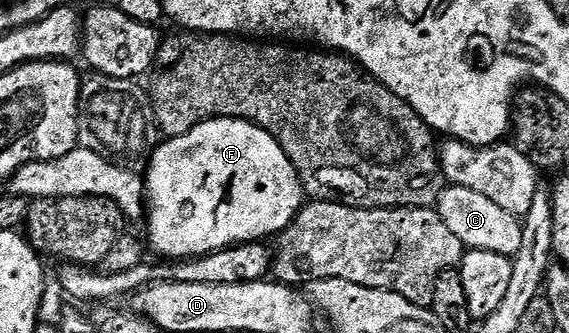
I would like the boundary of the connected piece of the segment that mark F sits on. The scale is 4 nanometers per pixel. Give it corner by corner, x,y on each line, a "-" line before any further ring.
214,117
210,121
202,121
184,135
161,143
163,145
159,149
157,146
149,154
150,166
144,170
145,200
148,202
148,212
144,217
145,240
149,252
159,253
162,256
159,258
202,257
205,253
215,253
232,245
273,238
291,225
304,204
302,181
288,155
284,155
280,143
276,143
268,131
251,121

